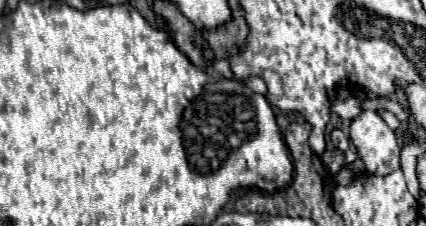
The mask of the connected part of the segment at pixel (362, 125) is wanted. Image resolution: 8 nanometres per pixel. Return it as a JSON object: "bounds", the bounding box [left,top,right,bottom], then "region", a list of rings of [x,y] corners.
{"bounds":[350,110,400,176],"region":[[[362,110],[350,124],[354,142],[367,173],[385,176],[400,168],[400,146],[396,132],[374,112]]]}

